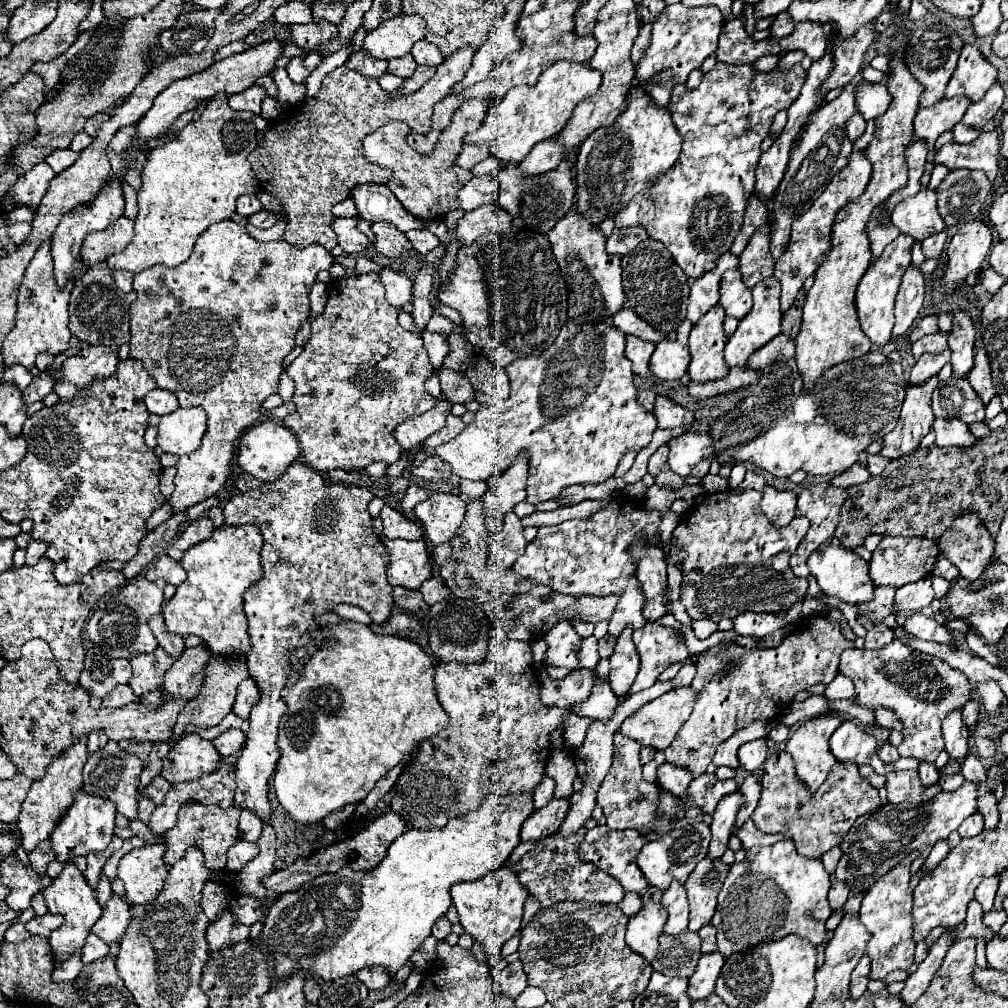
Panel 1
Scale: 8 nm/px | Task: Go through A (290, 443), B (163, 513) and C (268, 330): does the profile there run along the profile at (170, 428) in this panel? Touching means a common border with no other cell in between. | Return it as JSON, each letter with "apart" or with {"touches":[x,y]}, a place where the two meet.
{"A":"apart","B":"apart","C":{"touches":[203,435]}}

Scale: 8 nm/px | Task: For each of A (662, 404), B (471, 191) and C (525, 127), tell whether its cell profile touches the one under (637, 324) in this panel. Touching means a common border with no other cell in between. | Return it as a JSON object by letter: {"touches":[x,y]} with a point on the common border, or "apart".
{"A":"apart","B":"apart","C":"apart"}

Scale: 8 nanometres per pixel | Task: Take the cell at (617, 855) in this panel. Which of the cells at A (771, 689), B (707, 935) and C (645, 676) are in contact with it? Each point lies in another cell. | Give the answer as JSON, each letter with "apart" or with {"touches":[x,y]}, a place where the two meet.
{"A":"apart","B":"apart","C":"apart"}

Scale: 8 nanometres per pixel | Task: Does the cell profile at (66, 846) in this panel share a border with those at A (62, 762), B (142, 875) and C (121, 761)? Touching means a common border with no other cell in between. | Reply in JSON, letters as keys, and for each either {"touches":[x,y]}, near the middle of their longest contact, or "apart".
{"A":{"touches":[64,812]},"B":"apart","C":{"touches":[102,797]}}

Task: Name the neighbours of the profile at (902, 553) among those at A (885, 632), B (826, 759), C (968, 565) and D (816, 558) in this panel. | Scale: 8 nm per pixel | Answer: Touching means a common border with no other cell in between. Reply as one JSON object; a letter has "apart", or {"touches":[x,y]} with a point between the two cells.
{"A":"apart","B":"apart","C":{"touches":[937,546]},"D":{"touches":[870,576]}}

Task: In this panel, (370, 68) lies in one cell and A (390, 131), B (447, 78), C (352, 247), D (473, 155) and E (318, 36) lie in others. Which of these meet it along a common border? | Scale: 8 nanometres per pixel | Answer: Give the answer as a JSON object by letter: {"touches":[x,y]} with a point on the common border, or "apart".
{"A":"apart","B":{"touches":[359,72]},"C":"apart","D":"apart","E":"apart"}

